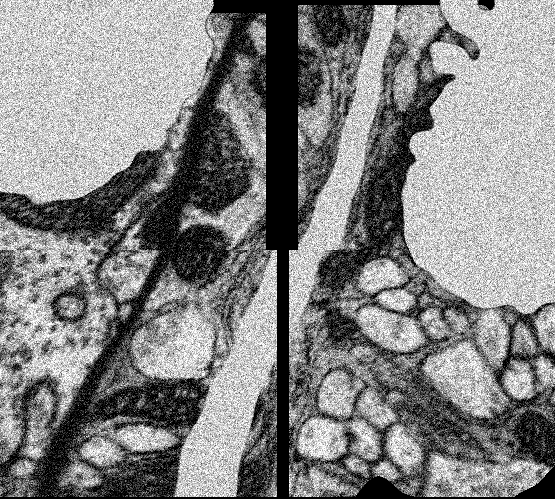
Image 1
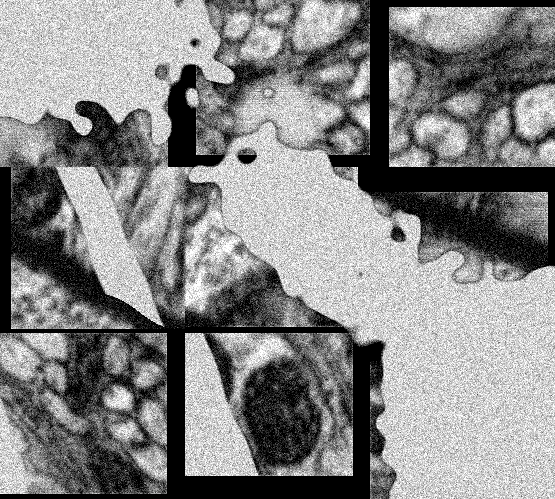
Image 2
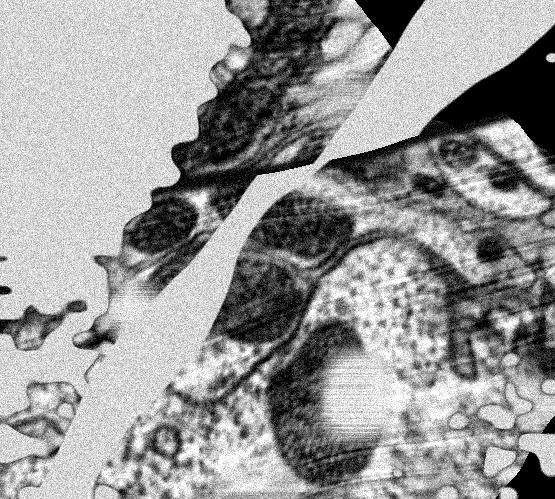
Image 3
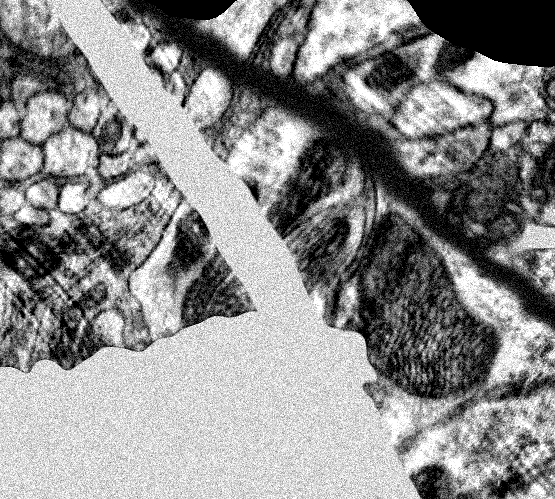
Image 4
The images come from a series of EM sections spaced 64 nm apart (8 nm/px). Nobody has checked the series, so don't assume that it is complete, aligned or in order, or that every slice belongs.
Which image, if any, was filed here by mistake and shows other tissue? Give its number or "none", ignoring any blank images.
none

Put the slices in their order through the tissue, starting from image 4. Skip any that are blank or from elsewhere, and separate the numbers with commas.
4, 2, 1, 3

